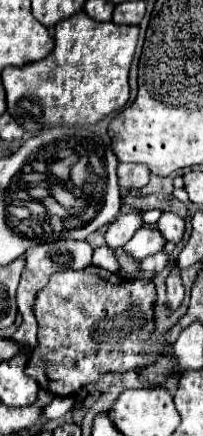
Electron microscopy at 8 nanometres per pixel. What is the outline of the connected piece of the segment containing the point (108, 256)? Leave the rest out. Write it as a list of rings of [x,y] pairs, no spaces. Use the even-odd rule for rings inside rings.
[[[102,245],[102,247],[98,247],[98,249],[94,251],[92,263],[94,263],[96,267],[102,267],[102,269],[112,271],[112,273],[116,273],[116,271],[120,269],[120,267],[118,267],[118,261],[116,261],[116,257],[114,257],[114,251],[112,251],[110,247],[106,247],[106,245]]]

